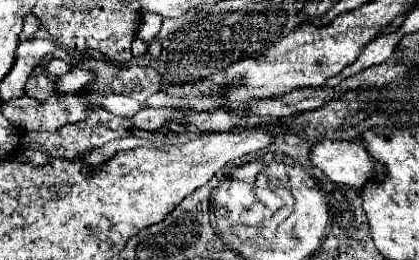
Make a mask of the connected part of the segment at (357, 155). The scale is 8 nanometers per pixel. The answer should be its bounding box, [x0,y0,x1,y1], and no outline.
[309,140,373,188]

